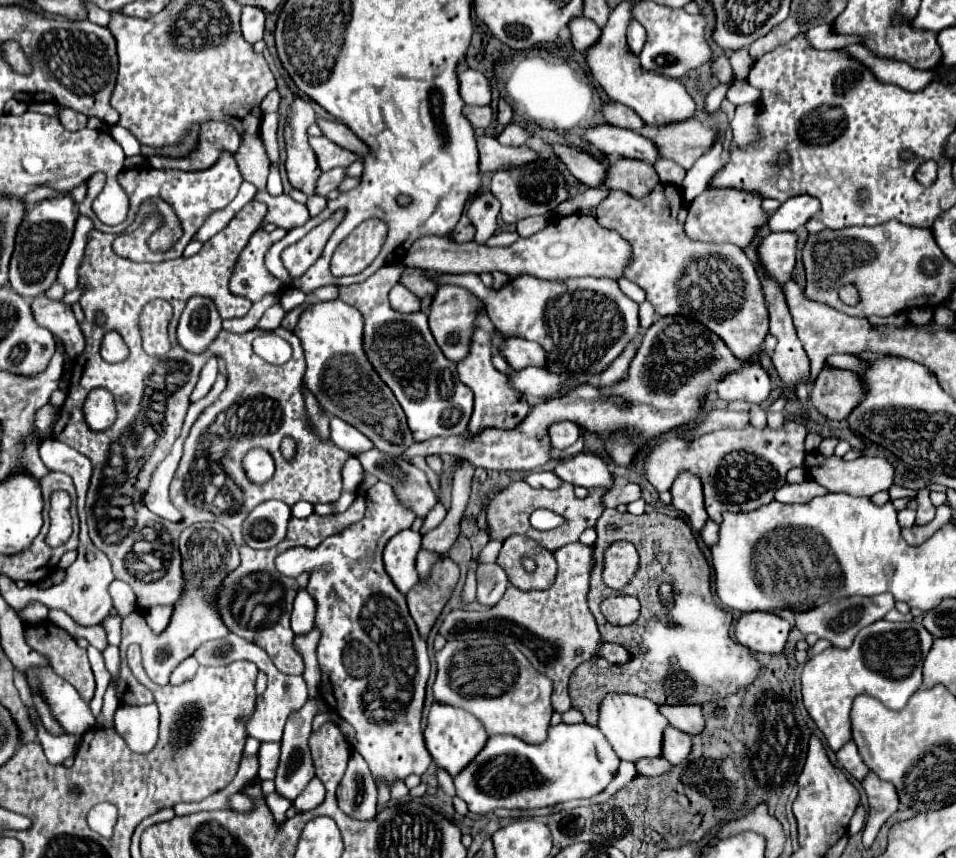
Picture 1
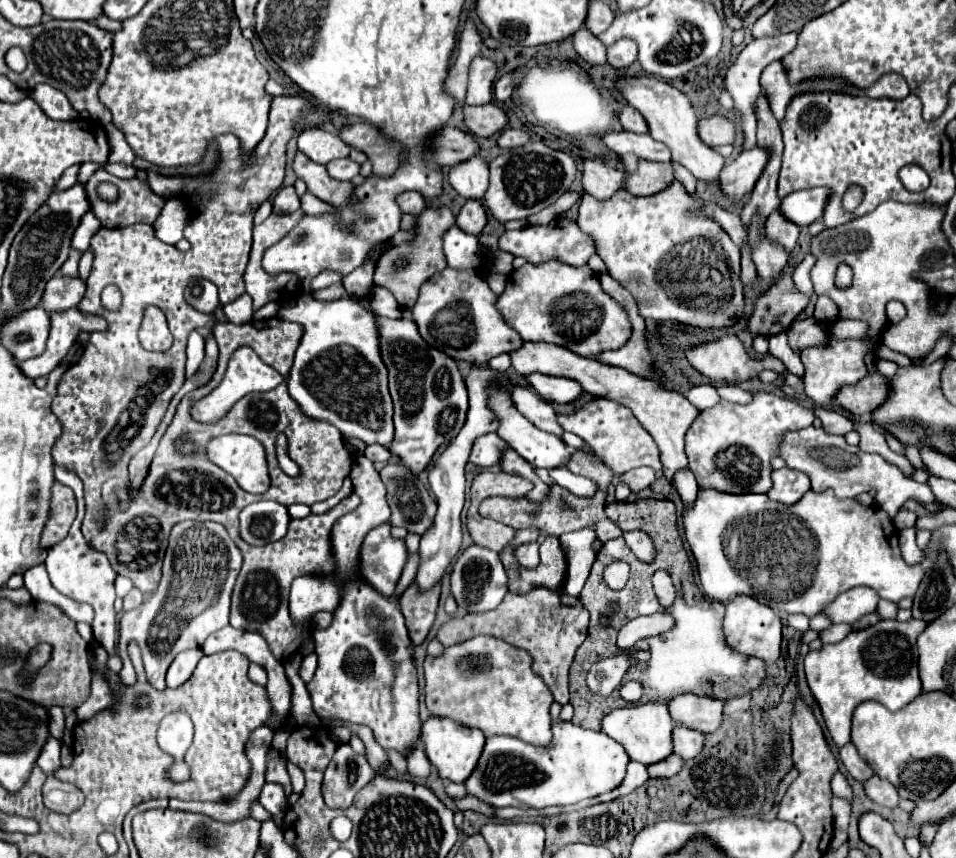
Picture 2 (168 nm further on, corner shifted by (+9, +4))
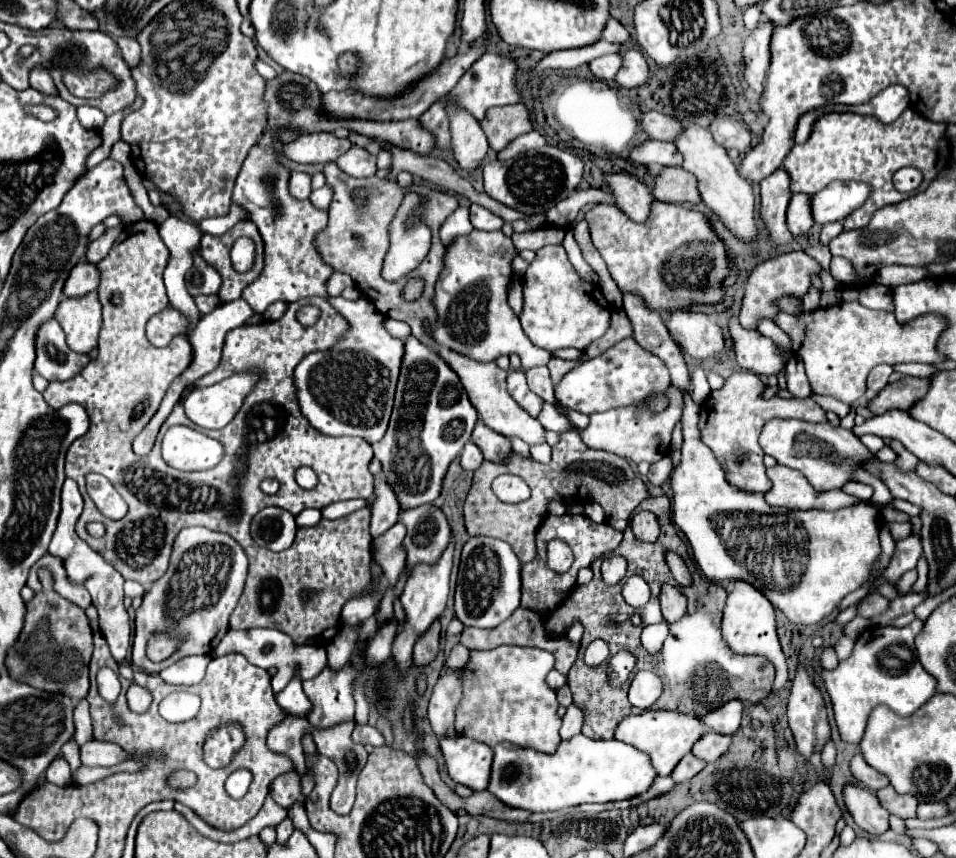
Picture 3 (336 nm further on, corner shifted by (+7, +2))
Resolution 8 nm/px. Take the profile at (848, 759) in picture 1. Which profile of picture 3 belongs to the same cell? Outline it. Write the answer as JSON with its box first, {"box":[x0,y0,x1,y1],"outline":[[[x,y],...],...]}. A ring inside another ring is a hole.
{"box":[850,753,890,791],"outline":[[[856,753],[856,755],[852,757],[852,761],[850,761],[850,771],[852,771],[852,775],[856,777],[858,783],[862,783],[866,789],[872,789],[872,791],[878,791],[878,789],[882,789],[882,787],[886,787],[886,785],[890,783],[890,781],[886,779],[886,775],[878,773],[876,769],[872,769],[872,767],[864,761],[864,757],[862,757],[860,753]]]}

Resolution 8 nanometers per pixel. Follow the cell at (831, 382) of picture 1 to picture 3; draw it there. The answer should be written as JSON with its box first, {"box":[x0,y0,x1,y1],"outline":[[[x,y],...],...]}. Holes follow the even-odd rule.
{"box":[868,377,928,415],"outline":[[[902,377],[894,383],[888,383],[872,401],[868,401],[868,409],[874,415],[886,413],[888,409],[910,409],[916,399],[920,399],[928,389],[928,379],[918,377]]]}

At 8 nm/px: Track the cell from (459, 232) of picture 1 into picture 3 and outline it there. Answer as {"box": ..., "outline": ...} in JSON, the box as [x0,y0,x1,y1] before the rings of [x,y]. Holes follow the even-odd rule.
{"box":[470,203,504,231],"outline":[[[476,203],[470,205],[470,223],[474,225],[474,229],[482,229],[482,231],[494,231],[504,225],[504,221],[498,215]]]}

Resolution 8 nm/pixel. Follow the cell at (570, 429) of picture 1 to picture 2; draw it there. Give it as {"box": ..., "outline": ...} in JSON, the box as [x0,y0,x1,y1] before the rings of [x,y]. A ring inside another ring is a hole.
{"box":[512,385,564,437],"outline":[[[514,385],[512,387],[512,401],[514,401],[516,409],[528,421],[532,421],[538,429],[554,433],[558,437],[564,433],[564,429],[556,421],[556,411],[534,389],[524,387],[524,385]]]}

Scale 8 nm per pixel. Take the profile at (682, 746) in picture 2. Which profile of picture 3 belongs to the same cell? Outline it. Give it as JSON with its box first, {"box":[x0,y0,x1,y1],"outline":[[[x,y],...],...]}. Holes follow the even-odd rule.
{"box":[692,733,730,761],"outline":[[[706,733],[706,735],[702,735],[696,743],[694,743],[694,747],[692,747],[692,753],[698,757],[698,759],[702,759],[702,761],[714,761],[714,759],[718,759],[724,751],[726,751],[726,747],[730,745],[730,737],[726,737],[726,735],[718,735],[718,733]]]}

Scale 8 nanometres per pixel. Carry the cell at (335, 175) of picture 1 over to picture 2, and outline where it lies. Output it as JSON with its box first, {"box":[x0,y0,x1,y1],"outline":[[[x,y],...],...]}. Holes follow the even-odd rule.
{"box":[326,157,360,181],"outline":[[[350,157],[346,159],[336,159],[336,161],[330,161],[326,165],[330,177],[338,179],[338,181],[350,181],[352,177],[356,177],[360,173],[360,165],[354,163]]]}

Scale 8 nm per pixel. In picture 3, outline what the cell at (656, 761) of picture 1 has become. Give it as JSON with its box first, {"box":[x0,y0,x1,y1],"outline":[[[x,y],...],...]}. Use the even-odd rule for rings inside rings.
{"box":[670,753,706,783],"outline":[[[688,753],[688,755],[684,755],[682,759],[680,759],[680,763],[674,767],[674,771],[670,773],[670,777],[674,779],[674,783],[684,783],[684,781],[690,781],[698,771],[702,771],[702,767],[704,767],[706,763],[702,761],[702,759],[698,759],[698,757],[694,757],[692,753]]]}

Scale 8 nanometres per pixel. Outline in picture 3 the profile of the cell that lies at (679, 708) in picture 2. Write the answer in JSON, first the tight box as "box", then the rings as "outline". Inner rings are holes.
{"box":[700,701,744,735],"outline":[[[730,701],[726,705],[710,711],[708,715],[700,717],[700,721],[706,725],[708,731],[714,731],[720,735],[732,735],[740,727],[742,709],[744,709],[742,701]]]}

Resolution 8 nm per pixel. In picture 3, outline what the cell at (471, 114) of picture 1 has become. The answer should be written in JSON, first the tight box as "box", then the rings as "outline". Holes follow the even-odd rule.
{"box":[480,103,532,151],"outline":[[[520,103],[506,107],[492,107],[486,117],[480,121],[482,131],[488,137],[488,143],[494,151],[500,151],[522,133],[532,131],[528,109]]]}

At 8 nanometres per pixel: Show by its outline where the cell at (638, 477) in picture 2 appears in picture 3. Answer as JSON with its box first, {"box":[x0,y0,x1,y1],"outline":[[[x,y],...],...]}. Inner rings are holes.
{"box":[646,457,672,485],"outline":[[[664,457],[664,459],[660,459],[658,463],[650,465],[650,471],[648,471],[646,479],[648,479],[652,485],[662,485],[664,481],[668,481],[670,473],[672,473],[672,459],[670,459],[670,457]]]}

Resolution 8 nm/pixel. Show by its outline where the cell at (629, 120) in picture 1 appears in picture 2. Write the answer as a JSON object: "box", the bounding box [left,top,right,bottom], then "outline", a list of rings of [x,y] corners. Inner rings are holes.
{"box":[618,105,648,133],"outline":[[[626,105],[622,109],[622,113],[618,115],[618,119],[620,119],[620,123],[622,123],[622,127],[626,131],[632,131],[632,133],[648,133],[648,125],[646,125],[644,117],[640,115],[638,109],[632,109],[632,105]]]}

